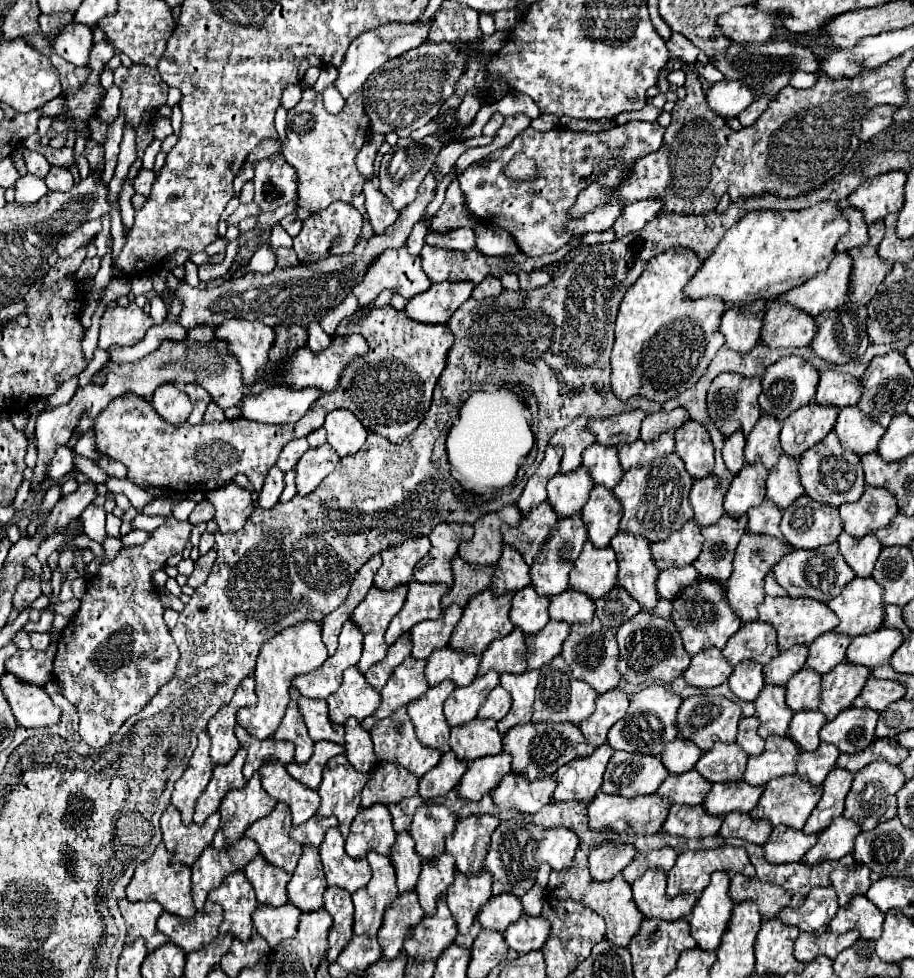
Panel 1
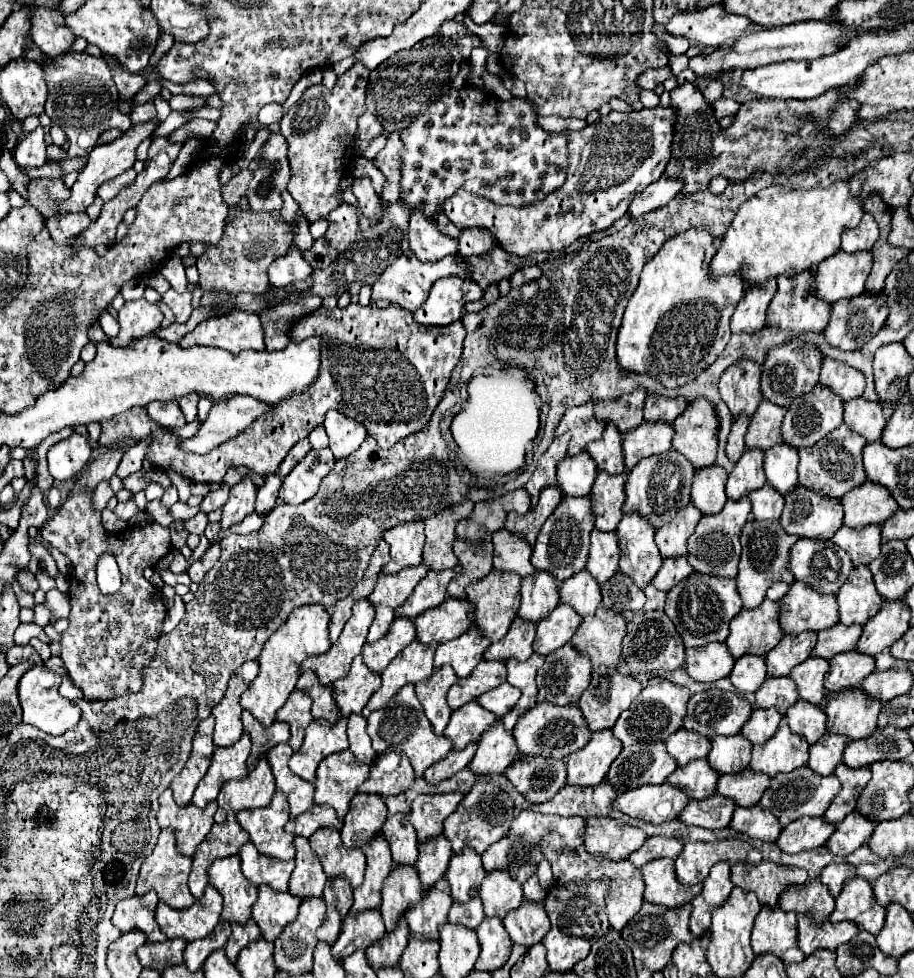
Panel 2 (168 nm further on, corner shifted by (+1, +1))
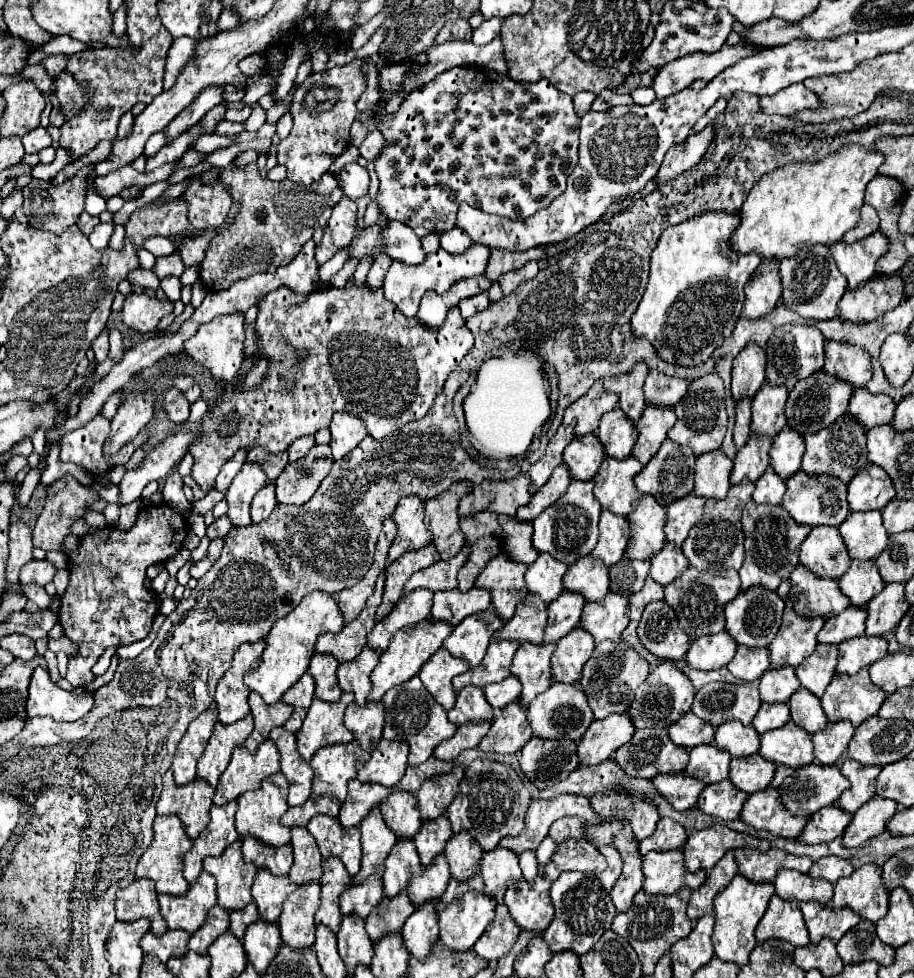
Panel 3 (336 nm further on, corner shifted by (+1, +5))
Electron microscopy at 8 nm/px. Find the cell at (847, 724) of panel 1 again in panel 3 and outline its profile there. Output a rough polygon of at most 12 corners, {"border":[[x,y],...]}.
{"border":[[868,667],[836,673],[820,699],[828,721],[854,727],[886,699]]}

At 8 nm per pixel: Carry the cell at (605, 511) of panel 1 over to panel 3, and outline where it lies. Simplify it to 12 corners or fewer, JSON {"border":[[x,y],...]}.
{"border":[[606,457],[594,497],[616,515],[634,511],[642,463]]}

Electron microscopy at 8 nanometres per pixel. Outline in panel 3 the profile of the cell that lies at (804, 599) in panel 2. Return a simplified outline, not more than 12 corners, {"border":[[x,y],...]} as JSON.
{"border":[[804,565],[790,573],[796,613],[832,617],[850,601],[836,579]]}

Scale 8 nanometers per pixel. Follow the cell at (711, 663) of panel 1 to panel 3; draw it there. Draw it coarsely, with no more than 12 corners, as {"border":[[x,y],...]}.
{"border":[[726,631],[702,635],[686,653],[702,671],[728,665],[738,643]]}

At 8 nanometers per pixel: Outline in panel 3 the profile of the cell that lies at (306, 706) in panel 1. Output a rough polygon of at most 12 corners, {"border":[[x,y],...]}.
{"border":[[316,653],[308,673],[316,679],[316,697],[338,701],[338,661]]}

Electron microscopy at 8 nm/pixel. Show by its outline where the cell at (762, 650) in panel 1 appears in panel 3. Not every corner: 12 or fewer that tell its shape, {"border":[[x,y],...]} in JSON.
{"border":[[764,585],[724,607],[738,645],[768,647],[784,599]]}

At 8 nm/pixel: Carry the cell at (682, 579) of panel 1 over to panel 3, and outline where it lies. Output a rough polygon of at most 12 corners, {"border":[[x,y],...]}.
{"border":[[664,543],[652,561],[650,577],[672,583],[688,567],[682,549]]}

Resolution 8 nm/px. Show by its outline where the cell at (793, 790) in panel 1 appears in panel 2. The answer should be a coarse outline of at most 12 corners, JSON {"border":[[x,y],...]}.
{"border":[[812,769],[772,777],[758,805],[780,825],[820,817],[840,781]]}

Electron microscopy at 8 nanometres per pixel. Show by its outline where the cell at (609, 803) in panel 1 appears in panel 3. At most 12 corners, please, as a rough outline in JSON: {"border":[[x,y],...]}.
{"border":[[686,773],[656,775],[654,787],[676,809],[692,809],[704,783]]}

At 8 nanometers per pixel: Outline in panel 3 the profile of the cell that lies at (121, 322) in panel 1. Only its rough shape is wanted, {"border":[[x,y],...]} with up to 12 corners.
{"border":[[146,293],[128,295],[122,321],[140,335],[156,331],[172,313],[170,299]]}

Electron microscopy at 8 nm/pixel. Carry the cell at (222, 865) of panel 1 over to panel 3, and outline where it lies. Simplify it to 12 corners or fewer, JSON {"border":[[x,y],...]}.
{"border":[[236,801],[212,805],[208,827],[184,855],[184,877],[196,881],[202,859],[220,855],[240,835]]}

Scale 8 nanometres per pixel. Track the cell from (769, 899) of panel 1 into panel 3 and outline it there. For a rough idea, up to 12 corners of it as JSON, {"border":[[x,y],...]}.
{"border":[[780,849],[734,851],[738,871],[756,883],[772,883],[776,871],[808,873],[810,857]]}

